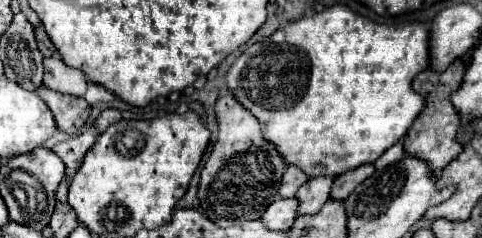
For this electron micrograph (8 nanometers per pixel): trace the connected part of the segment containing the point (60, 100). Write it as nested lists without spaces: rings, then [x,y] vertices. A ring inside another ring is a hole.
[[[42,86],[38,90],[38,96],[48,104],[48,108],[54,114],[56,126],[62,132],[76,134],[86,124],[86,120],[90,116],[90,106],[88,106],[88,102],[84,98],[66,96],[66,94],[54,92],[54,90],[46,88],[46,86]]]

